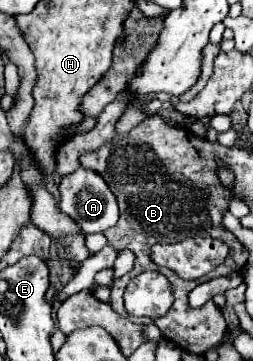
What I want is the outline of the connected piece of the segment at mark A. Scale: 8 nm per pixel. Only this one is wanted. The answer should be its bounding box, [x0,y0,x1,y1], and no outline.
[59,166,119,234]

